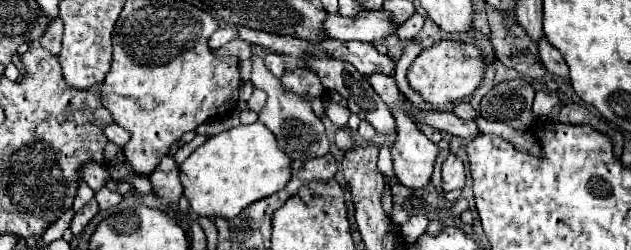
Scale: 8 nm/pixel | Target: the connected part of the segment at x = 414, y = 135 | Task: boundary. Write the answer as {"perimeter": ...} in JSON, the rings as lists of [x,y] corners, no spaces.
{"perimeter":[[[398,106],[390,108],[399,124],[399,132],[397,132],[395,144],[391,148],[395,178],[411,190],[421,190],[421,188],[429,186],[429,182],[431,182],[435,160],[439,156],[439,146],[433,144],[403,114],[403,110],[395,107]]]}

